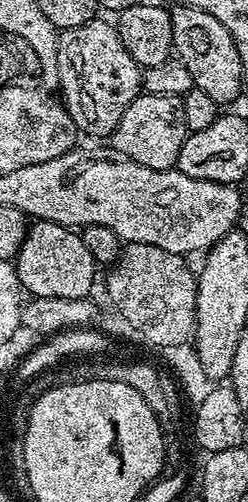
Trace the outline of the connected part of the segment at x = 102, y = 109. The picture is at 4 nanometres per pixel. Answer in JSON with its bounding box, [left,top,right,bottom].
[58,19,143,138]

